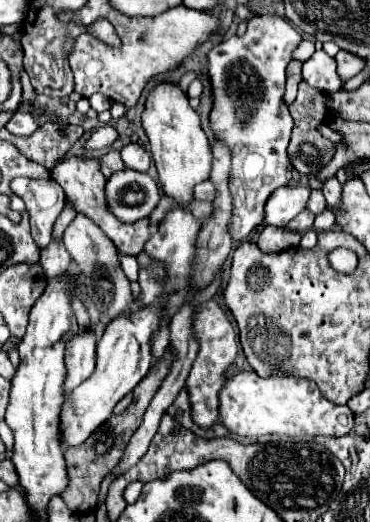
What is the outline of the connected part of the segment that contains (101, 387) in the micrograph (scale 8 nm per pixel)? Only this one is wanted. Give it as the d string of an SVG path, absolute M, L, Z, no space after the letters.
M145 307L135 311L131 317L113 319L101 341L97 344L97 365L93 375L83 381L61 407L61 443L67 447L77 447L87 437L103 425L111 415L113 407L129 393L133 387L149 373L151 367L151 333L159 327L161 307Z

